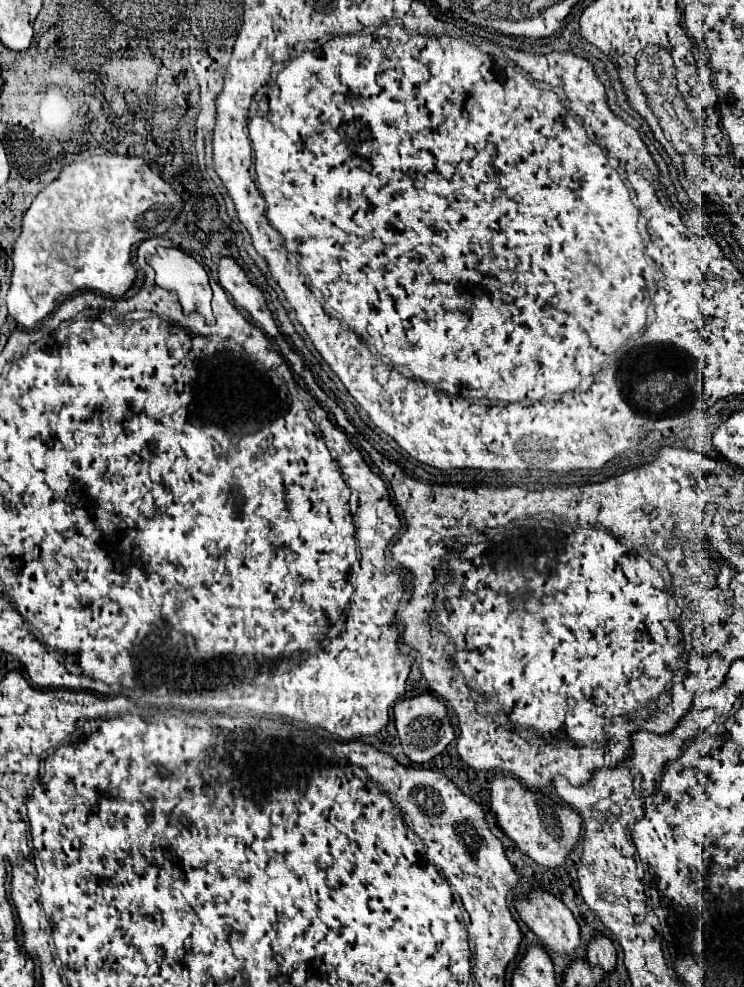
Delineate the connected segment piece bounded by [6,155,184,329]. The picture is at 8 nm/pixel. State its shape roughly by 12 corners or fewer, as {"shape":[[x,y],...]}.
{"shape":[[142,157],[72,161],[12,249],[8,313],[122,297],[184,207]]}

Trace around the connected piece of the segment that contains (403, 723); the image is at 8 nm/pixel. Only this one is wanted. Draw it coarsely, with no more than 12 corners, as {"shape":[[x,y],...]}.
{"shape":[[432,693],[394,705],[404,753],[426,763],[454,739]]}

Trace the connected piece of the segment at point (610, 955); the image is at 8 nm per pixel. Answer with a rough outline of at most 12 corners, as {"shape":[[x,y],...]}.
{"shape":[[598,933],[586,945],[590,965],[612,971],[616,949]]}

